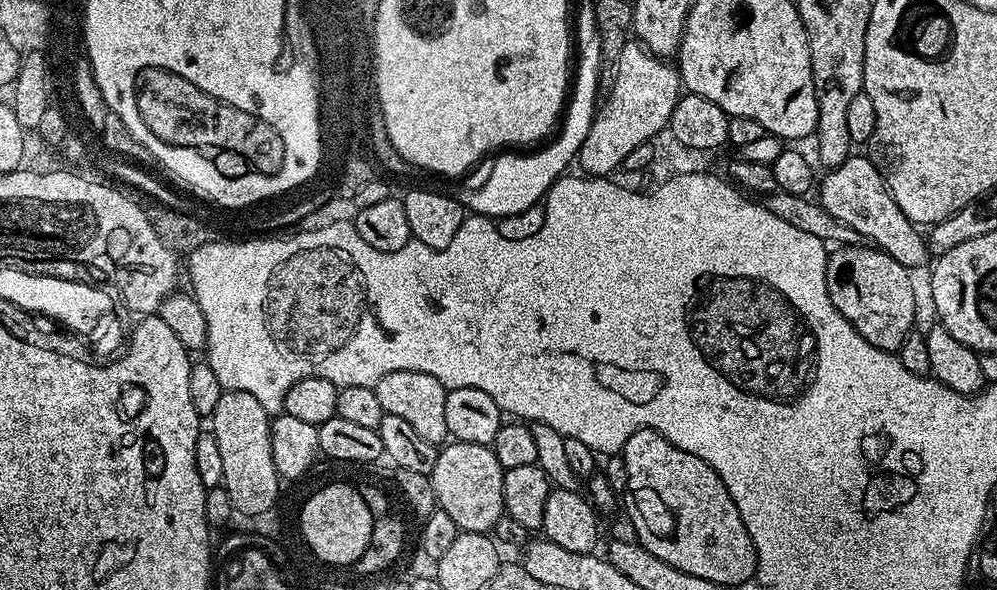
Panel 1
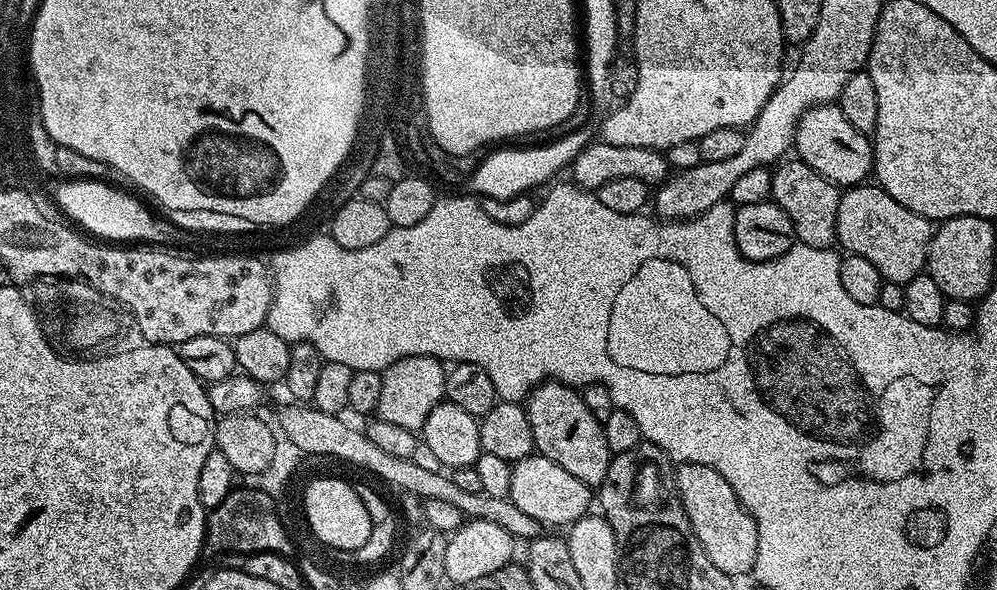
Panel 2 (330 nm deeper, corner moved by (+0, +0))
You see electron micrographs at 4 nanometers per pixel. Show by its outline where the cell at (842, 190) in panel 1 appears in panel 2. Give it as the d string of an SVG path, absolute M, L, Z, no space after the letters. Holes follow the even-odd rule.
M788 158L775 165L772 172L771 199L776 201L796 231L799 243L811 248L832 248L837 243L836 223L841 189L817 174L805 160Z

